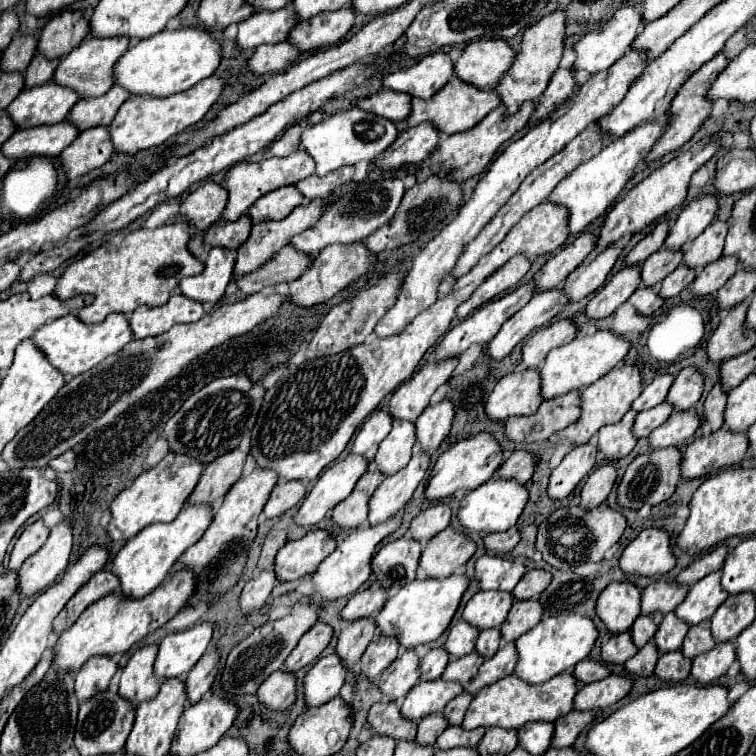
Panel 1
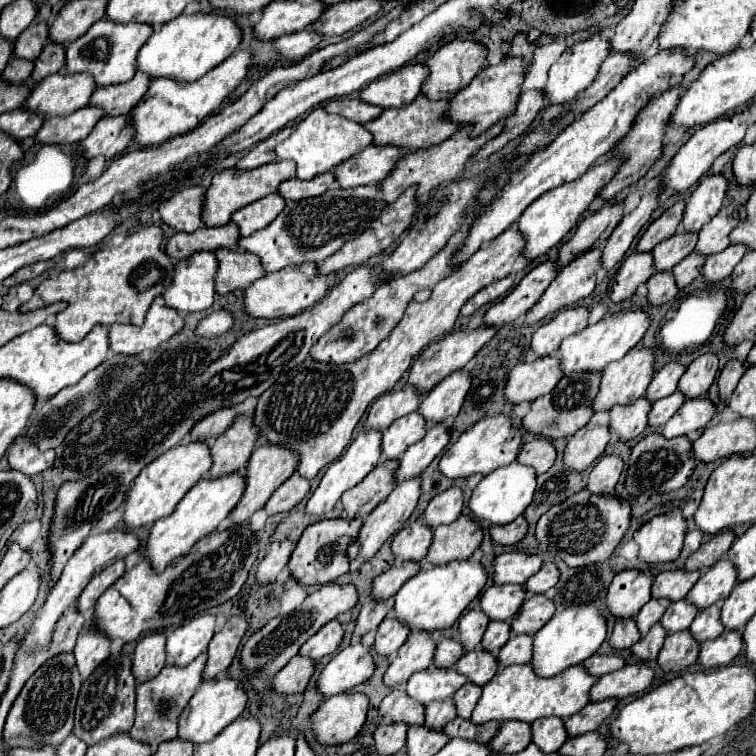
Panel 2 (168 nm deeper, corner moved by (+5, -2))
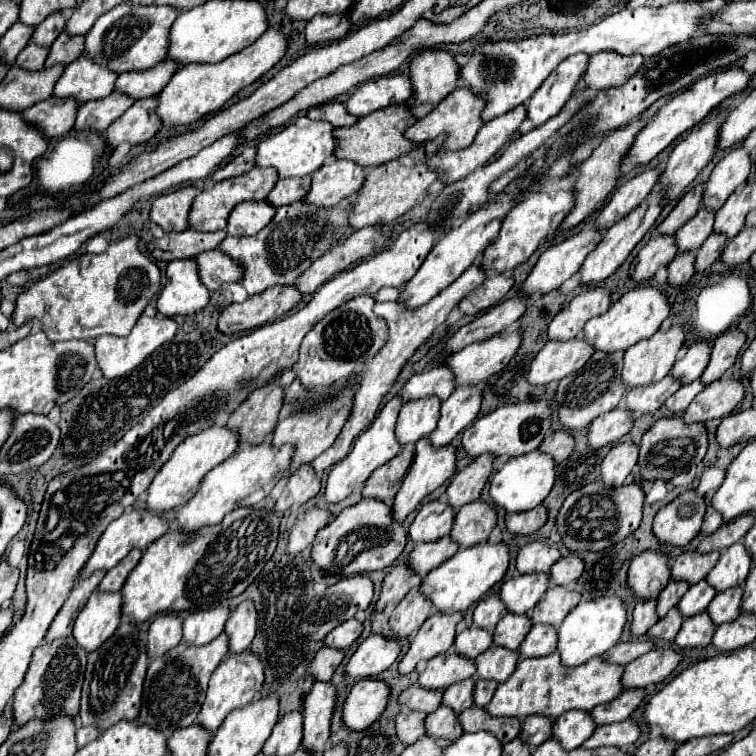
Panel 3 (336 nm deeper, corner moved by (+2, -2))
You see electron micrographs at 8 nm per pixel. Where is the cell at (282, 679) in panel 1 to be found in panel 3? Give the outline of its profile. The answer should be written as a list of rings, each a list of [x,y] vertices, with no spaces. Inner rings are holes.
[[[322,647],[318,651],[318,657],[314,657],[312,665],[310,665],[310,671],[314,675],[314,679],[326,679],[330,681],[336,667],[342,663],[344,659],[344,649],[334,649],[334,647]]]

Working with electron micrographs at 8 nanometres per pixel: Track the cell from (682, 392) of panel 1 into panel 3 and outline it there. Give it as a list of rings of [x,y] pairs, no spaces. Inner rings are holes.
[[[730,329],[722,333],[720,337],[716,337],[714,347],[712,347],[712,359],[706,371],[702,373],[702,381],[708,385],[720,379],[736,363],[738,353],[742,351],[744,343],[746,343],[746,331],[740,331],[740,329]]]

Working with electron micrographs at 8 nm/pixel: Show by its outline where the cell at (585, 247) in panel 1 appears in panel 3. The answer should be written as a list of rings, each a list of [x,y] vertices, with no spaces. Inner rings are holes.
[[[648,169],[640,175],[636,175],[634,179],[622,183],[610,203],[604,207],[604,211],[596,217],[596,227],[606,231],[608,227],[612,227],[618,219],[626,217],[638,203],[642,203],[642,199],[646,199],[646,195],[654,189],[654,185],[660,179],[660,169]]]

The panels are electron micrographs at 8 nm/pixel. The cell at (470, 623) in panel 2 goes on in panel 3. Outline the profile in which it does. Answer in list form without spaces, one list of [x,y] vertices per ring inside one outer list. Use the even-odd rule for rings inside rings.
[[[490,593],[474,609],[474,627],[482,627],[486,631],[492,631],[496,627],[496,623],[498,623],[498,617],[502,619],[506,613],[508,613],[508,609],[502,603],[500,595]]]

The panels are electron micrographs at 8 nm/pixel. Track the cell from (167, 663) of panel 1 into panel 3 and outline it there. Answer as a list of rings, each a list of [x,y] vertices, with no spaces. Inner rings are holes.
[[[222,607],[188,613],[184,617],[184,641],[194,643],[198,647],[204,643],[210,643],[224,631],[228,617],[230,617],[230,611]]]

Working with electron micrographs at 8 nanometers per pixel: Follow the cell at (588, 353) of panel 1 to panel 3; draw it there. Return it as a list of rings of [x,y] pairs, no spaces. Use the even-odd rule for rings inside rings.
[[[640,285],[624,293],[606,313],[592,317],[584,327],[584,339],[590,341],[598,351],[626,351],[638,341],[652,337],[668,315],[670,315],[668,297],[652,285]]]

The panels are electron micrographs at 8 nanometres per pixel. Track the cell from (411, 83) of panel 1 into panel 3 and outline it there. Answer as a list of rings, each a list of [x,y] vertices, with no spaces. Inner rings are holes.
[[[396,73],[388,77],[376,77],[356,87],[356,91],[346,101],[346,111],[356,117],[370,115],[376,109],[388,105],[400,105],[410,99],[410,77]]]

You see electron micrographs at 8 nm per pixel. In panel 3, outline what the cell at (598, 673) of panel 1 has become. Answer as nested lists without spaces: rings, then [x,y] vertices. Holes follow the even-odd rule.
[[[628,641],[628,643],[618,643],[606,655],[602,655],[608,663],[618,663],[618,665],[628,665],[640,655],[648,653],[654,647],[654,641]]]

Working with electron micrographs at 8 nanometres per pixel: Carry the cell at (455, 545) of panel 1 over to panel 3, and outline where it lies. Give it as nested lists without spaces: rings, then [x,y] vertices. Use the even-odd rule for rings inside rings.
[[[484,501],[466,503],[456,513],[456,521],[452,527],[450,537],[460,543],[460,547],[472,547],[478,543],[488,541],[490,531],[496,527],[498,517],[496,509]]]

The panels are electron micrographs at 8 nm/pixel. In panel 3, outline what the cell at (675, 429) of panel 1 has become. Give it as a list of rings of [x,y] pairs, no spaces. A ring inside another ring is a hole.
[[[728,375],[710,383],[702,393],[694,397],[684,413],[688,423],[722,419],[734,411],[734,407],[744,399],[744,385],[738,377]]]

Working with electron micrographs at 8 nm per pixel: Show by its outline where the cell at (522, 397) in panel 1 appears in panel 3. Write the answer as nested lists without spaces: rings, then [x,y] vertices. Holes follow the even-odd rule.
[[[586,339],[548,341],[534,357],[528,371],[528,383],[548,385],[560,381],[566,375],[578,371],[594,353],[594,347]]]

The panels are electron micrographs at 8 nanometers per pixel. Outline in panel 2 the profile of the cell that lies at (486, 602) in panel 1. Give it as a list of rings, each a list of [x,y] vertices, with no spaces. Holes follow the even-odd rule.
[[[493,585],[479,597],[479,609],[491,621],[509,621],[525,599],[523,585]]]

